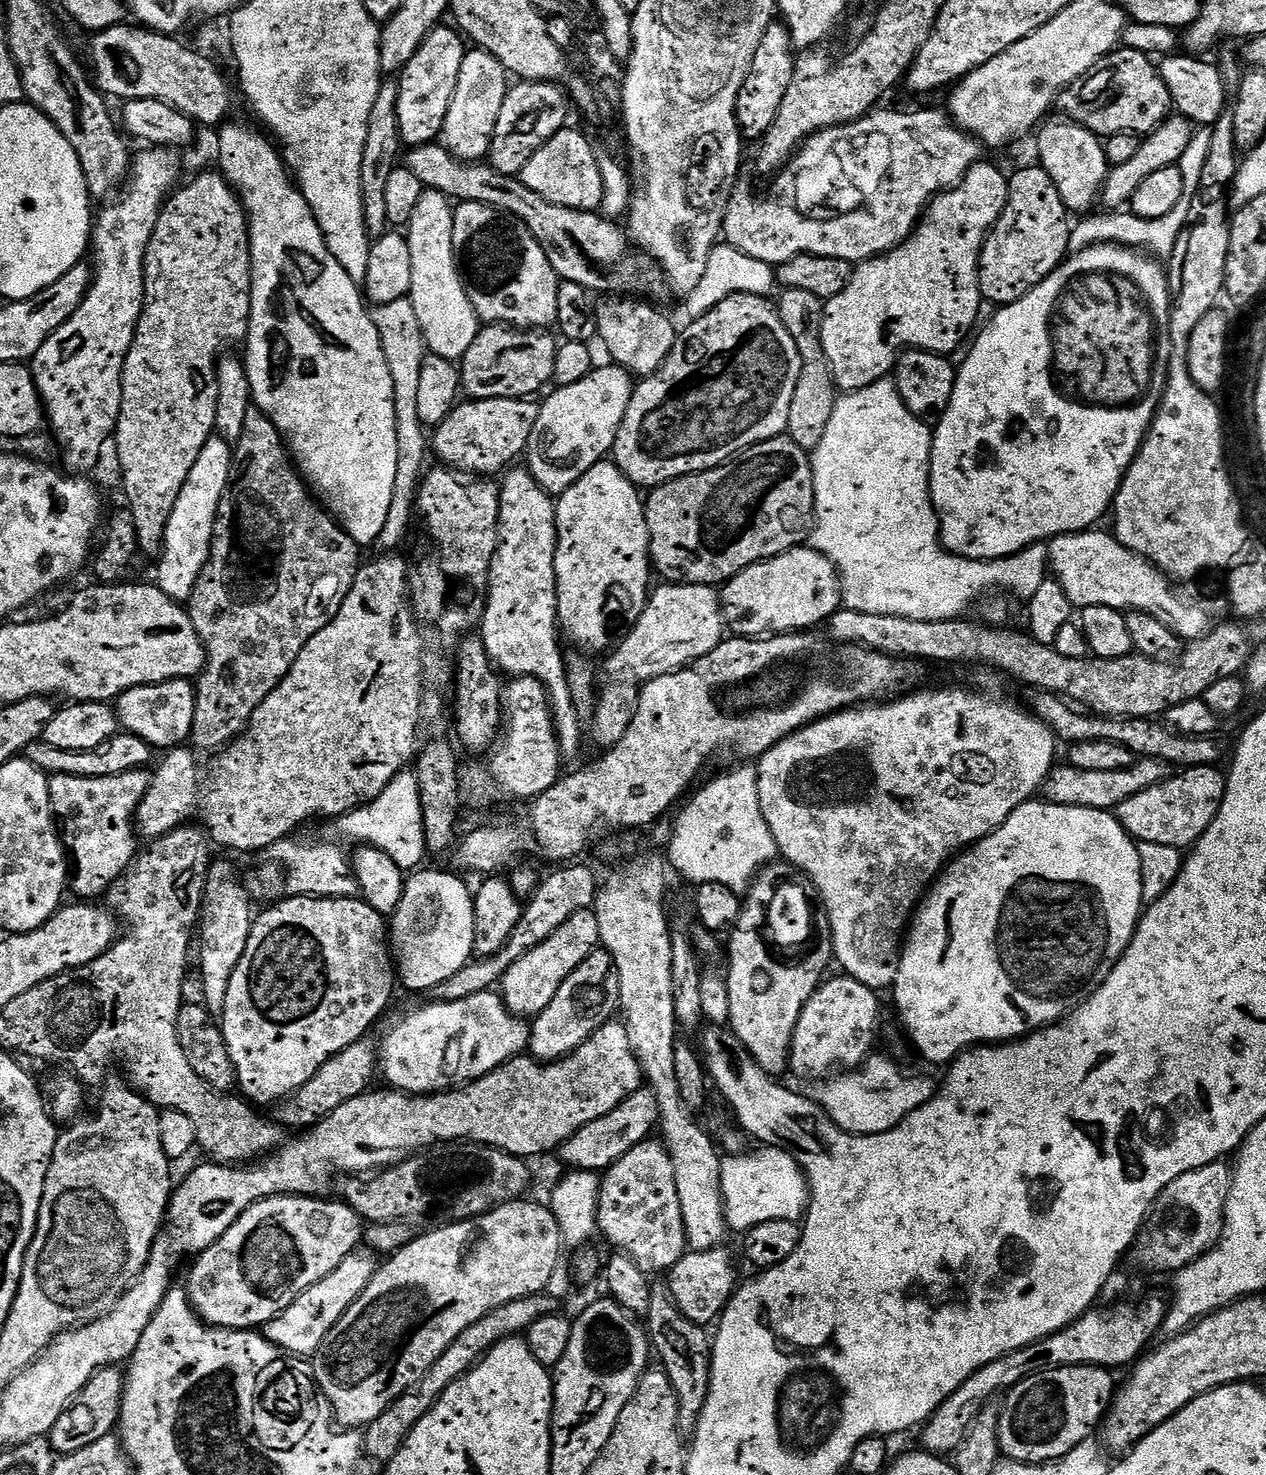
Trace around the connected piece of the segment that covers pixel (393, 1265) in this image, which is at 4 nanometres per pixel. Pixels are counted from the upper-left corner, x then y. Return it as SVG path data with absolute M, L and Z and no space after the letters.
M528 1199L511 1200L496 1208L491 1208L486 1214L476 1216L473 1220L448 1222L440 1226L444 1228L436 1228L433 1232L426 1233L425 1236L417 1235L405 1248L391 1253L385 1259L388 1260L385 1264L381 1263L377 1267L374 1278L366 1286L366 1290L362 1290L362 1294L356 1299L354 1306L350 1306L350 1310L346 1310L346 1314L342 1314L338 1326L334 1326L334 1330L330 1330L330 1334L326 1334L322 1346L310 1360L312 1379L316 1381L321 1396L328 1399L333 1417L341 1429L367 1429L368 1425L374 1423L392 1403L398 1398L402 1398L402 1394L409 1392L423 1378L426 1370L430 1370L430 1366L434 1366L434 1362L438 1362L438 1358L442 1358L442 1354L446 1354L446 1346L454 1343L462 1334L462 1330L470 1330L470 1326L474 1326L474 1322L478 1322L480 1318L486 1318L486 1314L498 1310L498 1306L506 1306L506 1302L541 1295L547 1289L548 1283L557 1279L556 1267L560 1264L560 1248L562 1249L558 1218L553 1214L551 1207L544 1205L543 1208L542 1205L535 1204L534 1201Z

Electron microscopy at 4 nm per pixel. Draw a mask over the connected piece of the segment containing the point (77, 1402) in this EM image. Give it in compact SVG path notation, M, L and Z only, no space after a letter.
M109 1366L98 1370L60 1415L58 1422L54 1422L50 1433L53 1453L69 1456L78 1450L86 1450L86 1446L90 1446L90 1442L98 1442L98 1438L113 1435L120 1422L123 1393L124 1372L119 1367Z

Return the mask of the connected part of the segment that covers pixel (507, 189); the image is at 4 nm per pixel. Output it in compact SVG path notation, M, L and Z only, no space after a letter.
M440 142L423 144L420 148L408 148L402 164L410 170L410 174L415 174L421 180L425 188L438 190L456 202L485 204L521 220L530 234L534 234L538 246L542 246L546 258L550 258L550 266L554 266L561 281L578 282L582 287L597 293L606 291L608 284L615 282L616 252L624 252L630 248L625 229L621 225L619 228L615 219L599 211L583 212L546 202L542 194L534 194L534 190L527 188L519 176L498 174L498 170L494 170L487 162L459 160L450 155Z

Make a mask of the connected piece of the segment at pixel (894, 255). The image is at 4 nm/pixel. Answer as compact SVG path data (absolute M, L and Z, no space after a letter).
M987 162L976 164L953 188L948 189L946 192L940 192L929 202L923 216L920 217L920 223L916 225L916 231L911 236L908 236L903 244L890 249L882 256L874 256L870 260L861 260L853 267L852 277L848 279L848 284L842 290L842 294L831 296L825 303L824 317L822 318L822 350L826 354L826 362L832 371L832 381L836 383L837 389L841 393L857 392L874 382L885 379L895 369L896 359L899 358L901 352L909 348L921 348L927 352L952 354L952 351L964 339L966 339L965 341L969 339L968 331L972 327L975 329L977 327L976 320L981 319L980 252L984 249L984 240L988 237L988 233L992 231L992 227L998 222L998 218L1006 206L1007 197L1008 176L1005 173L1000 173L994 165L987 164Z

